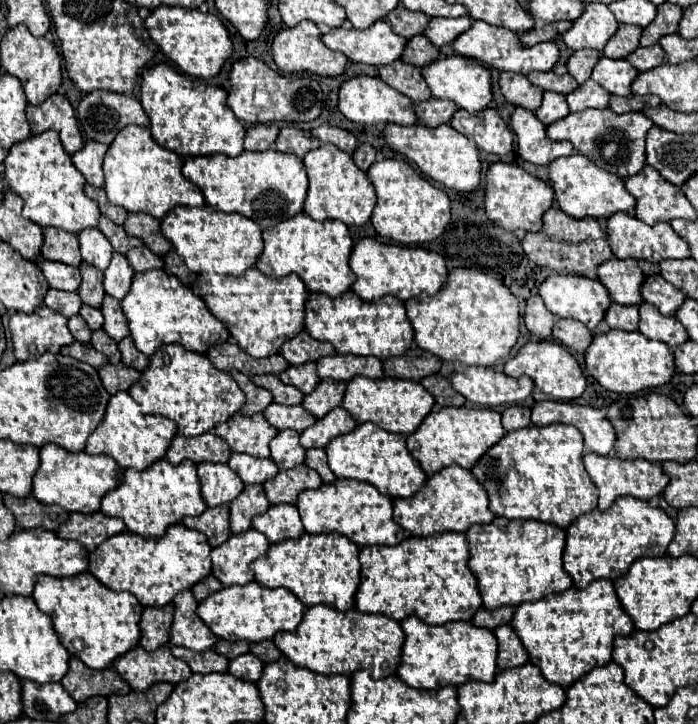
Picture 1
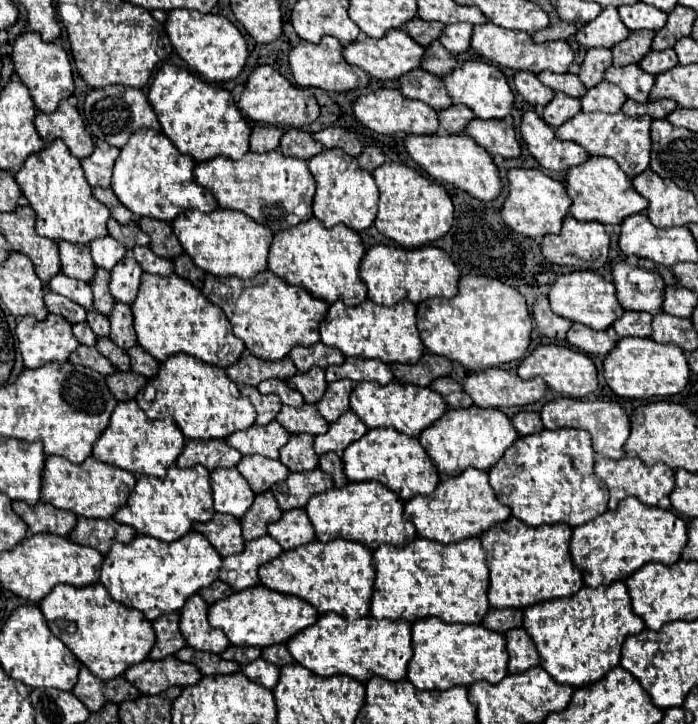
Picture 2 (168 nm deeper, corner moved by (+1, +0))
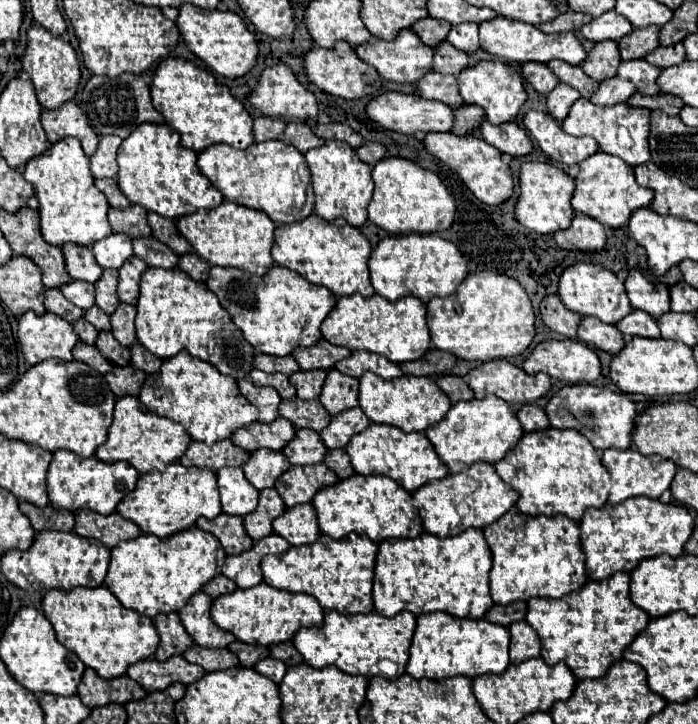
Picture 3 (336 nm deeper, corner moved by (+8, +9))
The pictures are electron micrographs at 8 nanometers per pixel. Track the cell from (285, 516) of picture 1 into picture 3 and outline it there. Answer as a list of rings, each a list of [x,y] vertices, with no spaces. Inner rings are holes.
[[[312,503],[288,507],[274,523],[274,533],[284,537],[290,545],[304,545],[314,543],[322,533],[318,529],[318,521],[314,517]]]

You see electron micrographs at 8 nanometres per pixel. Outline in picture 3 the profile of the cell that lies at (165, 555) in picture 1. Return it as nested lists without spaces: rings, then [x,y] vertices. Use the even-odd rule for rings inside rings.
[[[196,525],[176,533],[168,541],[160,541],[160,537],[154,535],[140,535],[130,541],[120,541],[112,549],[106,587],[124,607],[152,619],[158,613],[180,611],[186,601],[206,585],[206,581],[222,573],[224,559],[226,553],[220,541]]]

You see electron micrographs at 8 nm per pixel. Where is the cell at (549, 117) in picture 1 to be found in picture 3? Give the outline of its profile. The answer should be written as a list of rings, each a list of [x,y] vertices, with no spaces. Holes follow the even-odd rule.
[[[558,83],[558,85],[554,87],[554,91],[548,95],[548,101],[546,101],[548,113],[550,113],[558,123],[562,123],[576,99],[580,99],[580,93],[578,93],[574,87],[570,87],[570,85],[566,85],[566,83]]]

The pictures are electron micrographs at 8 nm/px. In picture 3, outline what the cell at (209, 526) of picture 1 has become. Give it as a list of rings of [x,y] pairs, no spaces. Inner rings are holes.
[[[222,513],[212,521],[206,519],[206,517],[200,517],[196,521],[196,525],[202,531],[208,531],[208,533],[216,535],[218,541],[222,543],[226,555],[244,553],[246,549],[252,549],[252,545],[254,545],[254,541],[248,537],[248,533],[244,529],[242,517],[230,517],[230,515]]]

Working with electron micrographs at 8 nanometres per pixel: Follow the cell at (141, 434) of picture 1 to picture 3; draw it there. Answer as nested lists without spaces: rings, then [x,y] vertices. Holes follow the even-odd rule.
[[[122,397],[116,401],[114,407],[114,421],[110,427],[108,441],[98,447],[96,457],[106,463],[128,461],[134,469],[138,469],[138,473],[162,471],[166,469],[166,465],[178,461],[182,453],[186,453],[190,441],[192,441],[190,435],[176,421],[170,421],[166,417],[148,411],[138,401],[138,397]]]

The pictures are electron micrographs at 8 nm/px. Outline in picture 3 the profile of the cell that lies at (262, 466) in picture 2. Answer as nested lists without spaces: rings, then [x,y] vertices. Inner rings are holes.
[[[258,449],[250,453],[250,459],[242,469],[246,473],[246,479],[256,489],[266,489],[266,487],[274,487],[276,479],[282,473],[286,473],[288,467],[290,463],[284,453],[270,451],[270,449]]]

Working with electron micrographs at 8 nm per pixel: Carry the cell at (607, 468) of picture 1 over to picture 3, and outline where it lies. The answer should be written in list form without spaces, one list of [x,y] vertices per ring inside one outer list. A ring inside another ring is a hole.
[[[606,449],[602,455],[602,463],[608,469],[610,477],[612,477],[612,487],[610,487],[610,497],[608,503],[616,505],[626,501],[628,497],[638,497],[638,495],[646,495],[652,499],[658,499],[664,491],[670,489],[670,483],[676,475],[676,465],[670,459],[658,457],[658,455],[642,455],[636,449]]]

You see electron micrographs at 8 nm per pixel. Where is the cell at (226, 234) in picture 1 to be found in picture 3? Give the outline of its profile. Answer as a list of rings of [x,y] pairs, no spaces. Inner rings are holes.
[[[224,199],[222,205],[214,209],[198,209],[196,213],[182,217],[176,223],[180,233],[192,243],[194,251],[210,265],[236,267],[258,275],[268,273],[270,267],[274,267],[274,259],[270,251],[274,245],[276,223],[272,223],[270,217],[266,217],[266,213],[258,209],[250,209]]]

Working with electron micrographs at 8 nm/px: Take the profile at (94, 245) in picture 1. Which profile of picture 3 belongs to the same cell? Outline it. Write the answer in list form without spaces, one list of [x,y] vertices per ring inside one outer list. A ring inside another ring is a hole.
[[[112,233],[104,239],[100,239],[98,243],[94,243],[92,251],[94,251],[94,257],[100,263],[100,267],[120,269],[120,265],[124,265],[124,261],[128,261],[134,255],[132,237],[122,235],[122,233]]]

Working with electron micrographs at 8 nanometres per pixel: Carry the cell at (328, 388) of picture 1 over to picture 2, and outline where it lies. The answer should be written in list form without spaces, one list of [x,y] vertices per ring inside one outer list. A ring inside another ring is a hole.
[[[335,380],[327,386],[323,398],[315,404],[319,414],[327,422],[335,422],[343,412],[349,410],[349,394],[353,390],[351,380]]]

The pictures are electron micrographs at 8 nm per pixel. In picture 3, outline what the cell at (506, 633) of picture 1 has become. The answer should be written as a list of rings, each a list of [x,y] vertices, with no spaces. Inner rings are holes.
[[[526,621],[510,625],[510,635],[510,663],[522,663],[526,659],[540,657],[540,637]]]

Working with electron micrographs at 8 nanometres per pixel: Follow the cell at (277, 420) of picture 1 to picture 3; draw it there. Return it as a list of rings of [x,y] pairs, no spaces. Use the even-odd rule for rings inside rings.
[[[288,399],[280,403],[280,417],[288,419],[296,429],[314,429],[322,431],[330,423],[330,413],[322,407],[318,399]]]

